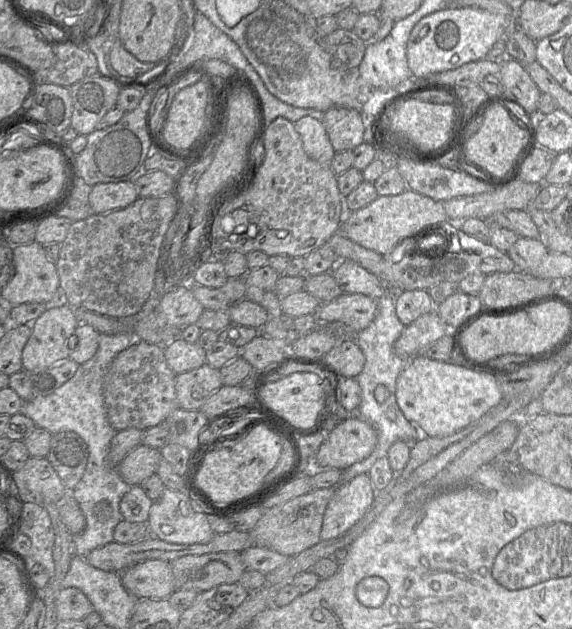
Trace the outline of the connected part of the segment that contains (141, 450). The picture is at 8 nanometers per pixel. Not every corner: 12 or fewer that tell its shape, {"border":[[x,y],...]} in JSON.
{"border":[[141,444],[119,463],[130,486],[157,474],[159,449]]}

